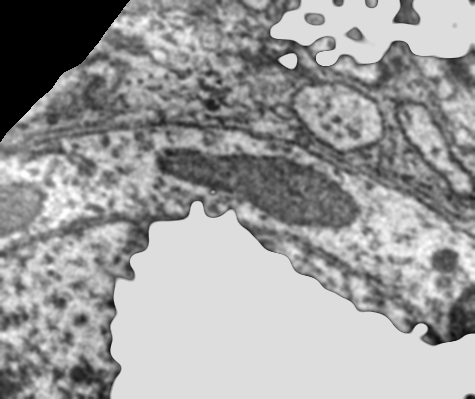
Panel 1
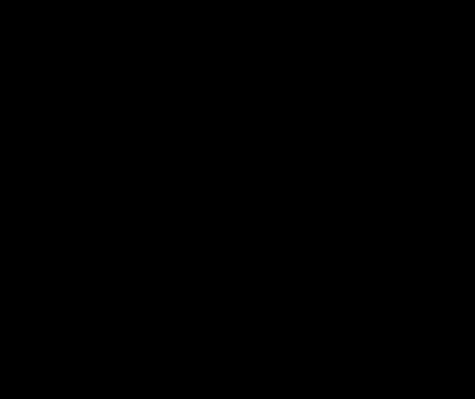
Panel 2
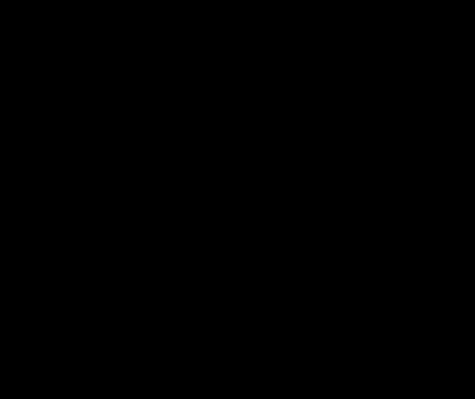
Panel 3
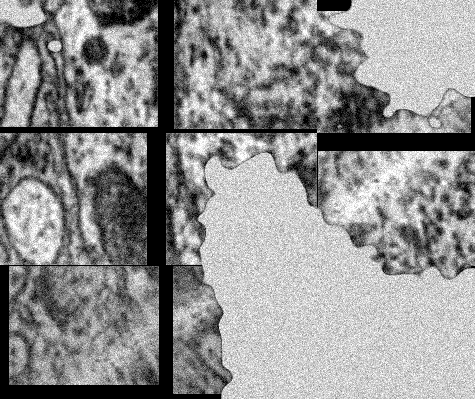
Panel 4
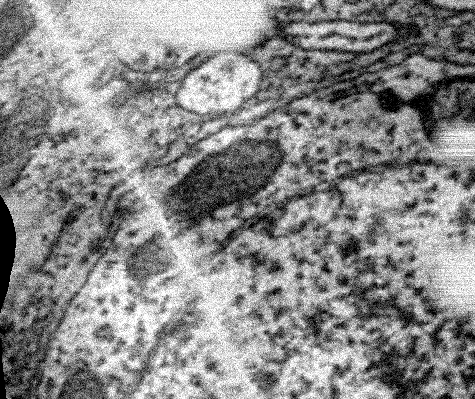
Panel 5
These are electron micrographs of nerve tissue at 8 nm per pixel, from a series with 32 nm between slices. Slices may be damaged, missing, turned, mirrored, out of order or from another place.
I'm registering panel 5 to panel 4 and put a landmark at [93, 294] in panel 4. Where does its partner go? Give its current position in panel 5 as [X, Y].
[139, 140]

